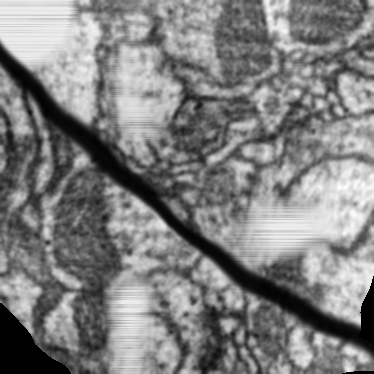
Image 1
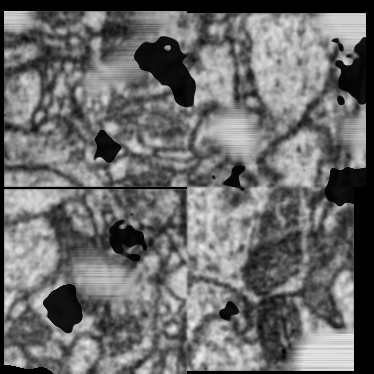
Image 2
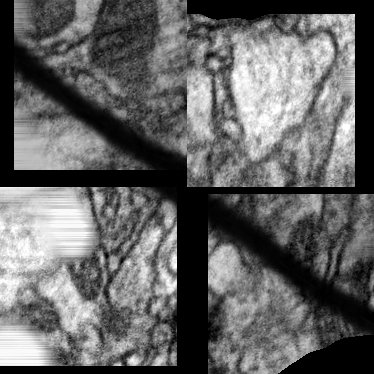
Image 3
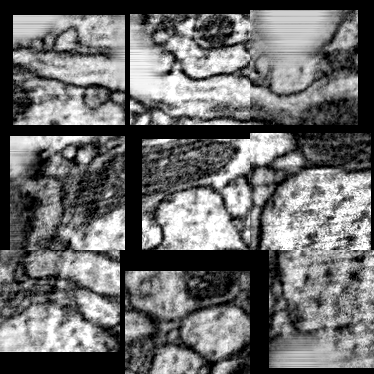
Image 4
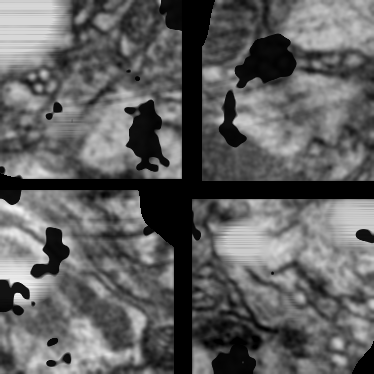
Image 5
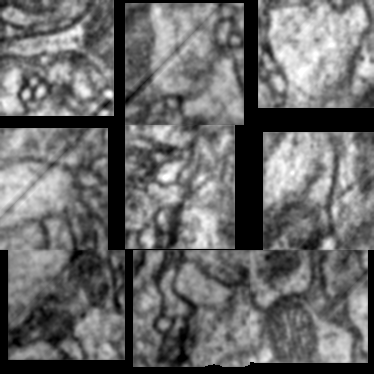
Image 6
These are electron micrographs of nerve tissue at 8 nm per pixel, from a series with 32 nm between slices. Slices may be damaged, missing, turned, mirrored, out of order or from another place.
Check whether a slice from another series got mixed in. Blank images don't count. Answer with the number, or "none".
4

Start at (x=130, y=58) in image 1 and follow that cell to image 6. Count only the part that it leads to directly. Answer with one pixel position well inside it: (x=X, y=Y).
(x=224, y=109)

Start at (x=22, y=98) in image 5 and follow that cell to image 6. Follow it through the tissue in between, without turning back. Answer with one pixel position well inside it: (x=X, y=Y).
(x=8, y=103)

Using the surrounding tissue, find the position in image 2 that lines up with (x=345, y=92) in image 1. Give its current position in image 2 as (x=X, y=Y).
(x=32, y=93)

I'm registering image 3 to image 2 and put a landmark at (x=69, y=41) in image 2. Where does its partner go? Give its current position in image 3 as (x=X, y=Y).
(x=55, y=50)

